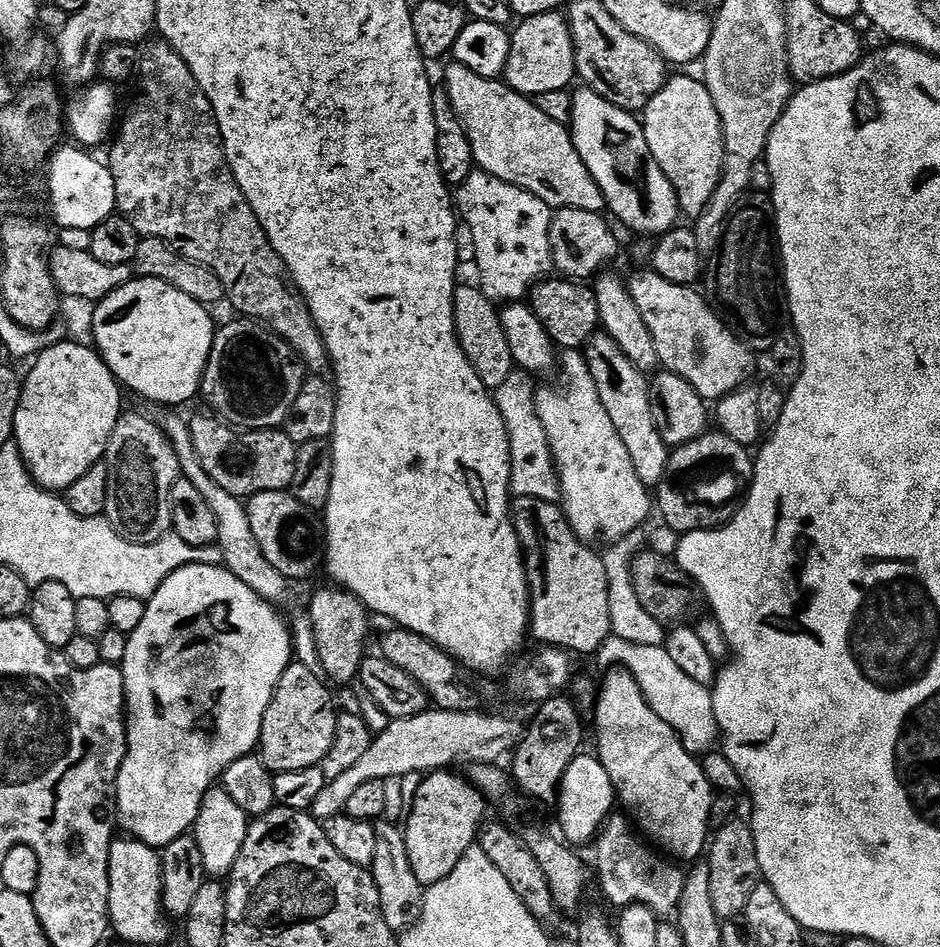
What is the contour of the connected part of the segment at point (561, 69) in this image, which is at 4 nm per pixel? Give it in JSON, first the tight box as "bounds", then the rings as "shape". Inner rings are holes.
{"bounds":[503,11,577,98],"shape":[[[559,11],[547,12],[530,16],[519,21],[520,25],[512,32],[512,45],[510,46],[510,58],[506,62],[506,70],[503,79],[509,88],[515,92],[521,92],[523,96],[534,98],[538,94],[546,94],[550,90],[562,90],[571,85],[571,80],[577,79],[576,55],[574,54],[574,42],[570,34],[570,26],[567,19]]]}

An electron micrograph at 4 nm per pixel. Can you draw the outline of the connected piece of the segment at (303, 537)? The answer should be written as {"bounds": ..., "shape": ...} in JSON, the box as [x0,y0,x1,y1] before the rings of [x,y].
{"bounds":[246,491,326,582],"shape":[[[291,491],[263,492],[247,497],[246,507],[250,526],[254,529],[254,538],[266,554],[266,562],[278,570],[290,582],[304,580],[316,571],[321,571],[326,560],[326,529],[323,523],[314,517],[313,509],[307,508]]]}

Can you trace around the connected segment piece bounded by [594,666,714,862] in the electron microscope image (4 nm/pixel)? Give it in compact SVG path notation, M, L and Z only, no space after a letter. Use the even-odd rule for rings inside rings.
M616 666L603 678L605 680L602 680L596 693L594 713L596 749L594 752L602 762L602 766L606 766L606 774L610 774L610 782L616 788L617 801L628 807L627 815L634 818L639 831L649 841L657 840L652 842L659 845L669 857L680 862L699 861L705 855L706 845L710 840L708 819L714 797L714 789L706 778L703 763L684 748L683 742L672 726L664 722L647 704L638 682L625 667Z

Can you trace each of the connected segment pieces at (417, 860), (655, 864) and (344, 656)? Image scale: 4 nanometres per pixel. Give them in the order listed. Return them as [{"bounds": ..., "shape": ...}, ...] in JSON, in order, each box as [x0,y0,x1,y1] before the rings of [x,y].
[{"bounds":[403,770,485,886],"shape":[[[437,770],[425,775],[418,786],[418,794],[407,809],[408,825],[403,825],[404,841],[410,858],[414,878],[425,886],[442,882],[454,866],[458,866],[466,850],[478,840],[480,825],[485,823],[483,792],[463,775],[455,776],[452,770]]]},{"bounds":[594,814,686,918],"shape":[[[613,814],[605,820],[599,836],[594,841],[594,872],[595,875],[596,872],[600,875],[600,888],[604,891],[605,898],[613,904],[613,909],[619,910],[631,904],[641,904],[655,912],[657,917],[668,918],[680,905],[686,872],[679,863],[673,862],[655,847],[652,849],[647,846],[652,847],[645,843],[641,833],[627,815]]]},{"bounds":[306,586,370,685],"shape":[[[339,586],[320,588],[312,596],[306,615],[312,623],[314,642],[318,646],[320,668],[333,685],[348,684],[360,674],[360,667],[366,655],[368,644],[368,619],[370,613],[353,592]]]}]

